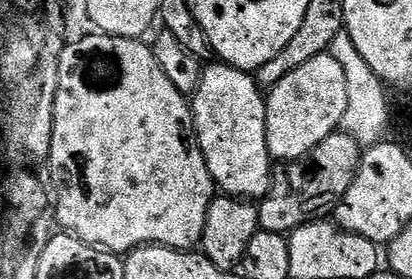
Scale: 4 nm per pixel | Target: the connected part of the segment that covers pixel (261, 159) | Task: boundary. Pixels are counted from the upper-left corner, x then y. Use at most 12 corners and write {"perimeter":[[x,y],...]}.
{"perimeter":[[207,65],[194,133],[223,195],[270,187],[266,100],[235,66]]}

